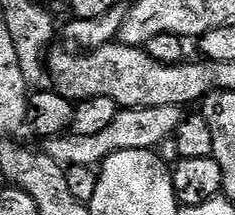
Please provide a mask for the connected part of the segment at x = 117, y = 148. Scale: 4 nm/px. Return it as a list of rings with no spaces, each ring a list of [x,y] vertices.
[[[175,105],[126,107],[118,110],[115,121],[111,121],[111,125],[107,125],[107,129],[102,129],[100,133],[94,133],[92,137],[79,137],[72,133],[59,135],[56,139],[48,140],[43,150],[64,168],[83,165],[97,169],[107,161],[107,157],[111,157],[111,153],[119,153],[127,149],[151,151],[160,148],[160,143],[168,144],[179,129],[182,118],[182,108]]]

